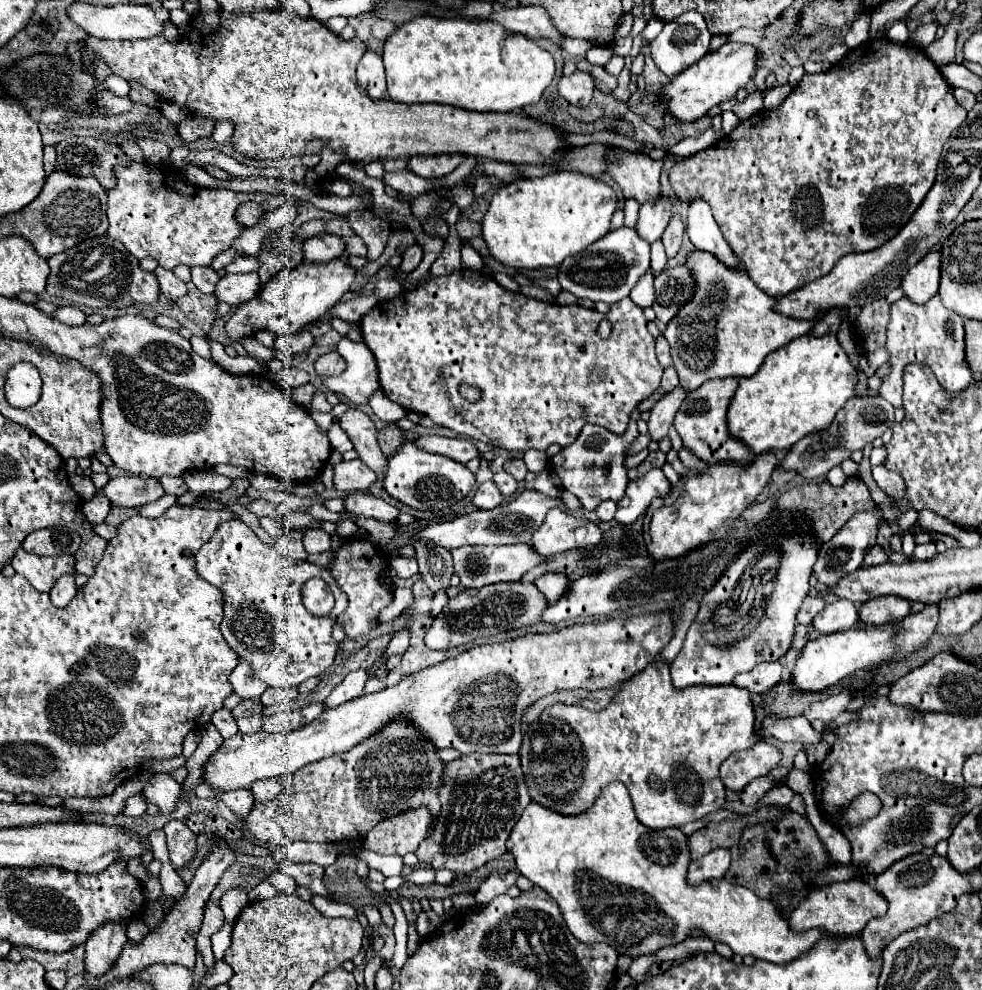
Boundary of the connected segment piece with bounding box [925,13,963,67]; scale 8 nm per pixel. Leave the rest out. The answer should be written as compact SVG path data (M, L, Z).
M963 13L953 15L953 19L945 25L945 35L941 39L935 39L933 43L929 43L925 47L925 55L937 63L937 67L953 63L955 59L955 41L957 41L957 31L961 27L963 21Z

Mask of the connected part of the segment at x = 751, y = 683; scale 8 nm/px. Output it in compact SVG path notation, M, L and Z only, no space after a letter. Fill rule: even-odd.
M761 663L759 667L747 673L739 673L733 683L751 693L765 693L781 683L781 665L779 663Z

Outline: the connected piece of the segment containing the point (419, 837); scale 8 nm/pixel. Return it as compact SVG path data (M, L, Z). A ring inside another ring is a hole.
M427 807L407 809L377 823L363 839L363 847L379 855L407 855L419 847L431 827L433 815Z

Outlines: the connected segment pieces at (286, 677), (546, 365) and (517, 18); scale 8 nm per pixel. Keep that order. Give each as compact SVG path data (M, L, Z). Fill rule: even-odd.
M239 519L221 523L211 541L199 549L195 561L197 573L215 585L225 597L225 615L221 621L225 641L233 647L239 659L245 659L251 665L261 681L269 687L297 687L301 681L319 677L333 667L339 647L331 637L331 627L347 609L347 595L339 589L325 567L283 557ZM315 577L323 579L335 595L331 617L313 617L303 607L301 587Z
M471 269L433 277L419 291L379 301L361 319L361 329L363 341L375 355L379 367L379 385L391 401L399 403L403 409L427 415L437 425L459 435L500 446L507 451L545 451L551 443L567 447L577 439L585 423L601 425L611 433L623 433L631 411L657 391L663 373L663 367L655 357L655 337L647 331L643 309L629 297L613 303L611 311L603 315L595 309L579 305L561 307L507 291L495 279L483 277L481 271ZM603 317L613 325L609 339L597 337L597 325ZM443 383L447 383L451 401L447 399ZM461 383L477 387L481 391L481 399L477 403L459 403L457 387ZM505 389L515 389L515 417L513 395L505 395Z
M519 7L493 13L489 19L501 23L511 33L521 33L529 39L545 39L557 47L563 45L565 35L551 23L551 17L543 7Z

